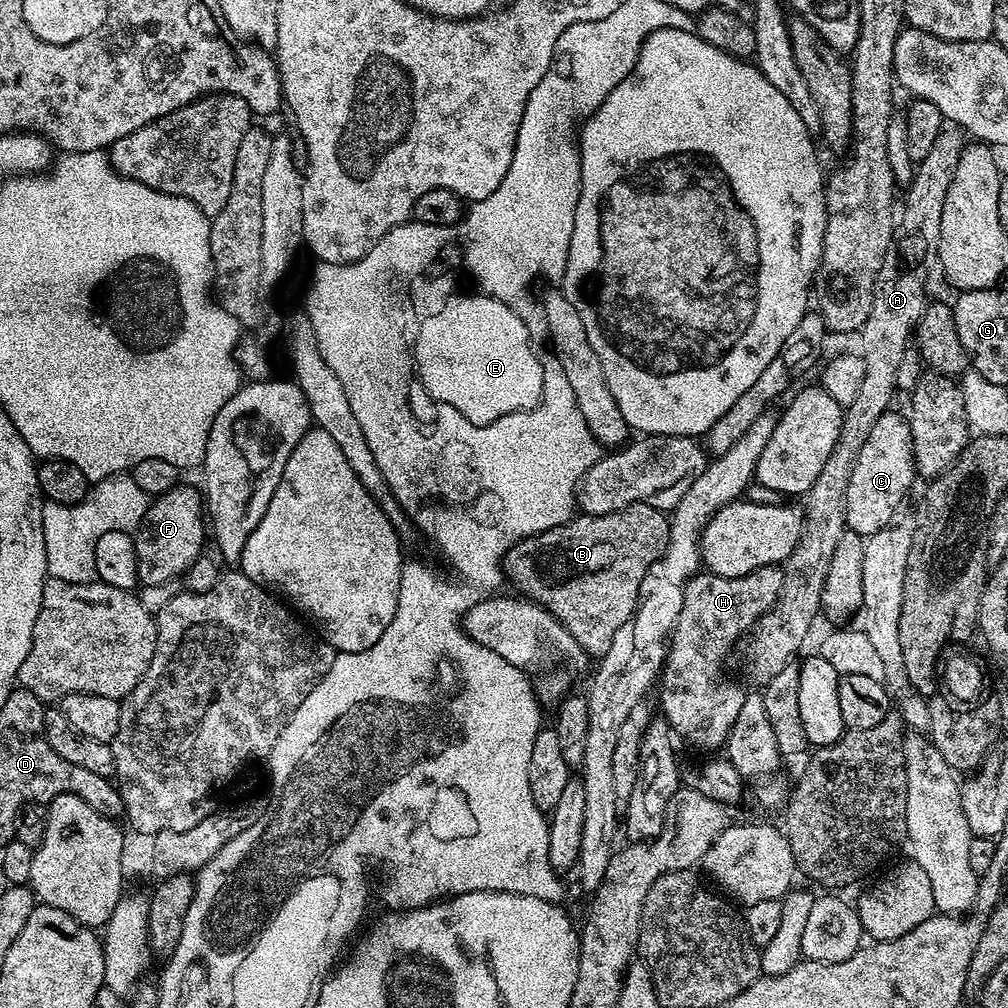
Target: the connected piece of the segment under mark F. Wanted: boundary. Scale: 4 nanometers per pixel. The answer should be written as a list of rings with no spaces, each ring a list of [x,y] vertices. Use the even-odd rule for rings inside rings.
[[[181,482],[155,497],[134,532],[139,583],[156,588],[190,571],[204,548],[204,536],[206,540],[206,505],[199,487],[191,488],[187,482]]]

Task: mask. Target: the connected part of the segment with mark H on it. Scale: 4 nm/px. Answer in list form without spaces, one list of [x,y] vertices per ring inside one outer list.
[[[771,564],[770,566],[762,566],[758,570],[754,570],[750,574],[745,576],[739,576],[738,578],[722,578],[721,576],[715,576],[714,573],[701,570],[696,573],[695,576],[690,578],[690,582],[686,582],[686,590],[684,591],[684,597],[682,598],[682,614],[678,614],[678,622],[674,626],[672,631],[672,638],[668,642],[668,657],[664,660],[664,667],[662,669],[662,675],[658,680],[658,688],[660,684],[660,708],[662,711],[663,719],[667,720],[668,727],[672,729],[673,733],[677,737],[680,736],[688,744],[693,744],[696,748],[701,748],[704,754],[712,754],[715,748],[723,749],[728,742],[728,735],[730,730],[734,726],[734,722],[738,718],[738,710],[742,710],[742,702],[746,695],[745,689],[740,689],[738,685],[732,680],[720,680],[720,675],[724,672],[724,659],[732,652],[732,647],[741,643],[742,637],[751,632],[752,628],[759,622],[759,620],[767,614],[771,608],[776,604],[776,599],[780,597],[780,591],[784,585],[784,570],[781,565]]]

